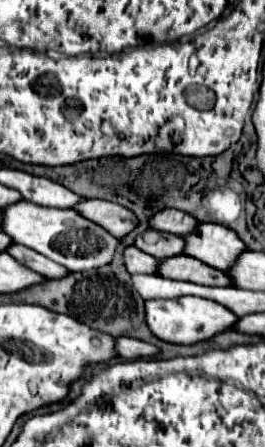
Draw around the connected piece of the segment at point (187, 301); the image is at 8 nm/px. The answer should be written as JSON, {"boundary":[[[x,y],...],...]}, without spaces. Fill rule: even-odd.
{"boundary":[[[182,296],[176,300],[148,300],[146,302],[146,322],[150,330],[164,342],[172,344],[198,344],[214,338],[226,330],[234,328],[234,318],[238,318],[232,310],[226,310],[222,304],[198,296]]]}

